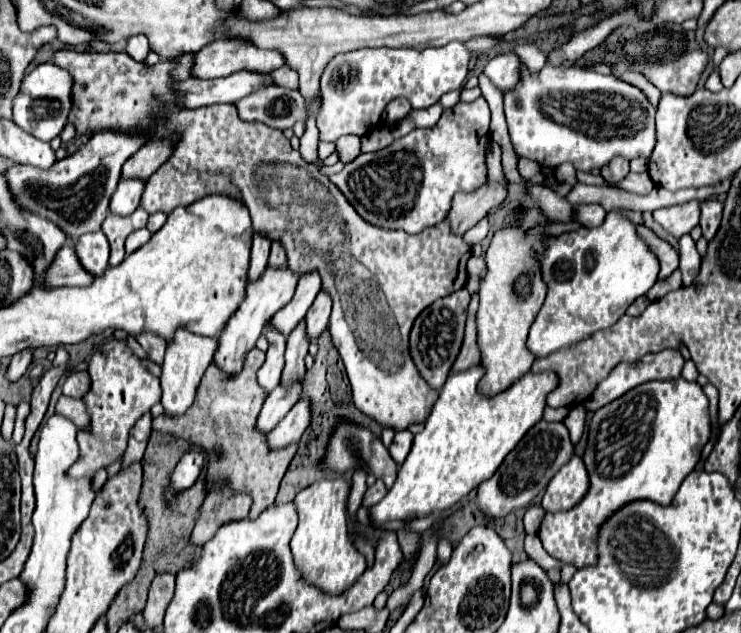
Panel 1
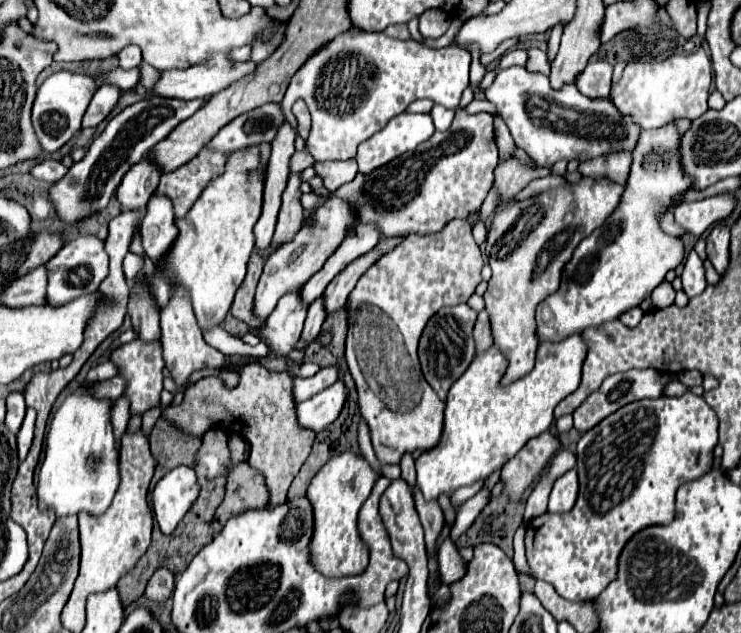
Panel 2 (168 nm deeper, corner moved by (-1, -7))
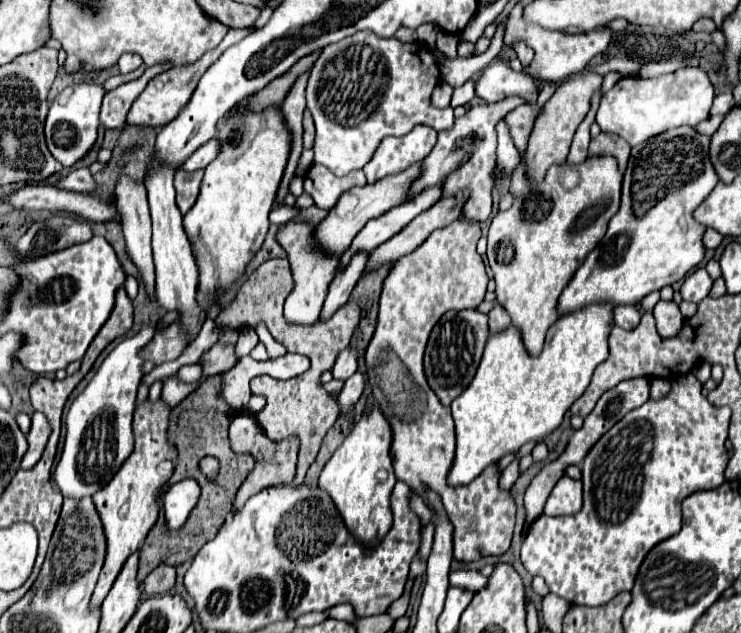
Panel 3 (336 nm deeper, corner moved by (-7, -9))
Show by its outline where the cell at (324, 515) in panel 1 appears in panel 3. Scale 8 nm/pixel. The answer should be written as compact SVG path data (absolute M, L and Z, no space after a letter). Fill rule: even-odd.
M373 403L371 411L365 413L351 429L343 445L333 453L327 465L321 471L319 487L325 489L341 513L347 529L353 537L367 545L375 545L389 531L393 513L391 513L391 491L397 483L389 449L391 449L391 425L377 403ZM385 471L387 477L379 479L377 473Z

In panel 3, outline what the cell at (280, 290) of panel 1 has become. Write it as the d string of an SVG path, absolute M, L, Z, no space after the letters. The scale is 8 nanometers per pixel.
M417 161L415 165L407 167L405 171L397 173L397 175L391 175L391 177L383 177L383 181L377 181L373 185L365 185L365 187L355 187L355 189L349 189L347 193L341 195L341 199L337 201L337 205L329 211L327 219L323 219L319 225L317 225L317 241L319 245L327 251L327 253L343 253L349 249L351 241L355 239L355 235L365 227L367 221L383 215L385 211L397 207L403 203L403 197L407 197L407 189L411 189L411 181L417 181L421 177L423 169L421 169L421 161Z

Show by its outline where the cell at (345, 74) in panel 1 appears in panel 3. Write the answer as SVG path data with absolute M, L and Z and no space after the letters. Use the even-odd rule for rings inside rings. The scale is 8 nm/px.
M359 31L359 33L347 37L347 39L339 41L339 43L329 45L327 49L321 51L319 59L315 61L313 71L311 71L311 77L309 77L309 83L307 83L307 109L311 111L311 115L313 115L313 119L315 119L315 127L317 127L317 139L315 139L315 147L313 147L313 151L315 151L315 163L321 163L321 165L325 165L327 169L331 169L335 175L343 177L343 175L347 175L347 173L351 173L351 171L355 171L355 169L363 169L363 167L367 165L367 161L373 157L373 153L375 153L375 149L379 147L379 143L381 143L383 137L389 137L389 135L395 135L395 137L407 135L415 125L421 124L428 125L437 132L451 128L455 121L454 110L451 109L451 107L439 109L431 105L431 93L433 93L433 89L435 89L437 83L439 83L437 63L435 63L433 55L431 55L427 49L425 49L425 63L423 63L423 59L421 59L421 45L401 43L401 41L393 39L393 37L391 37L391 39L379 39L379 37L375 37L371 31ZM371 51L373 51L373 53L375 53L375 51L381 53L379 61L375 59L375 55L373 55L373 59L371 59Z

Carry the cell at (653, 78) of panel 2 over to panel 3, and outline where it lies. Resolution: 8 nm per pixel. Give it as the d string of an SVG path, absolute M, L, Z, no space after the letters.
M701 67L679 69L671 75L659 75L651 79L623 77L611 91L603 95L595 121L599 123L603 133L615 133L633 147L667 129L683 125L695 127L709 117L713 97L713 85L709 81L709 75Z

